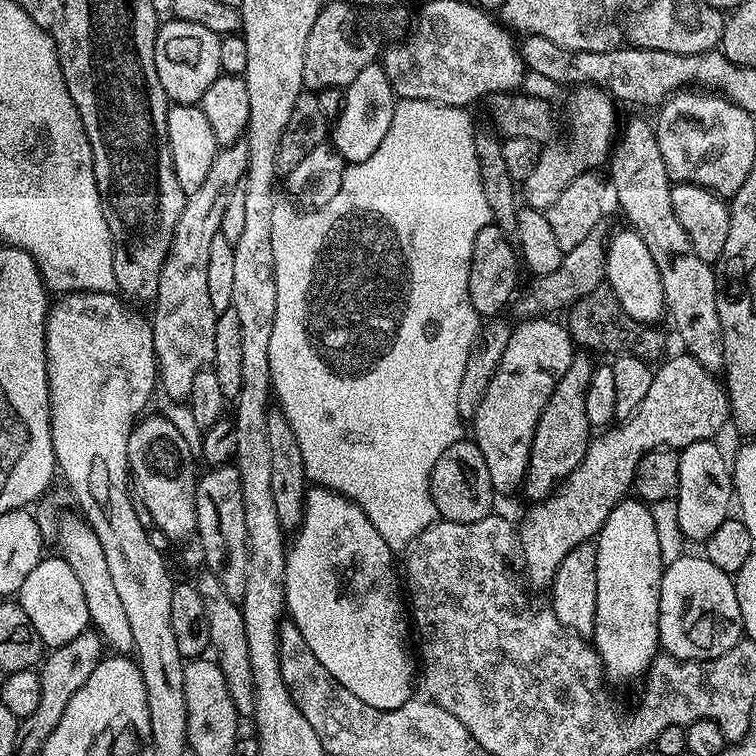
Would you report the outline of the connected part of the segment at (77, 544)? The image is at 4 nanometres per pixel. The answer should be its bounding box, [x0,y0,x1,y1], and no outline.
[58,516,134,654]

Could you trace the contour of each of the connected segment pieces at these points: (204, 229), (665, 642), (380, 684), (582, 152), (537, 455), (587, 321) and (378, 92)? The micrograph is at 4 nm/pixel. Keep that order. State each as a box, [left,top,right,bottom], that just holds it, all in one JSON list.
[[150,139,248,402],[660,558,745,660],[284,486,418,710],[522,86,618,210],[522,354,594,502],[566,286,664,362],[330,62,398,164]]

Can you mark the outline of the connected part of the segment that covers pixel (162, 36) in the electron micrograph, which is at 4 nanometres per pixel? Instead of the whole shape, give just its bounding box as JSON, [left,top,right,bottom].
[154,18,222,105]

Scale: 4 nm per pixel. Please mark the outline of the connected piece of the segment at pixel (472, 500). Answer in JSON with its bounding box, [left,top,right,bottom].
[430,438,494,524]

